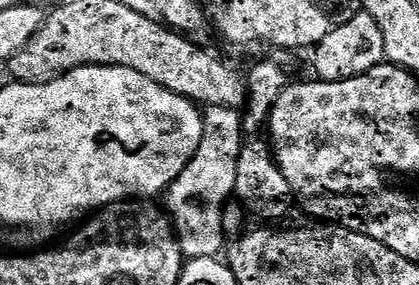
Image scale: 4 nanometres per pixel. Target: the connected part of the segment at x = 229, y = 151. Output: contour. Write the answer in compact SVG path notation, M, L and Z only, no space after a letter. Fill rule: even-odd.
M208 105L204 109L201 125L203 134L195 154L167 189L167 212L173 221L177 240L181 243L181 255L189 260L216 257L217 251L226 247L224 206L234 195L235 170L239 166L243 143L243 116L236 108Z

